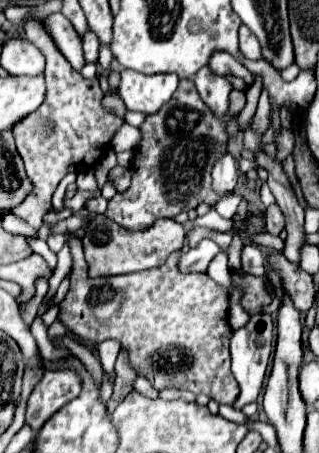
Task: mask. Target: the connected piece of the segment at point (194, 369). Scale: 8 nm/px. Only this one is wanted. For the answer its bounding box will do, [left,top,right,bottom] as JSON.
[59,235,271,405]

